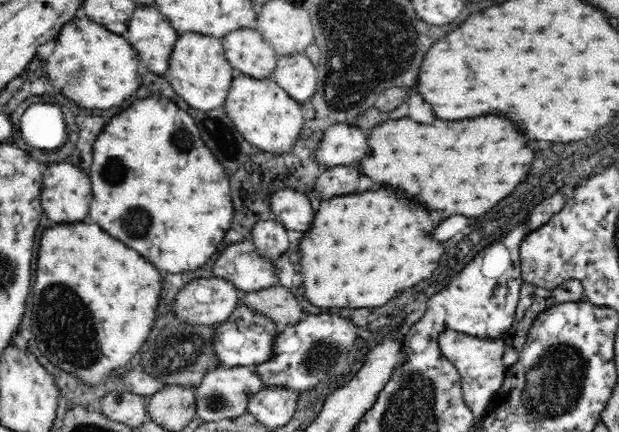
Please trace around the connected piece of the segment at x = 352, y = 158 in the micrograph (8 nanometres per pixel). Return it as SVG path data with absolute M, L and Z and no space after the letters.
M336 124L328 128L322 136L320 146L316 147L315 159L327 168L346 166L358 162L366 154L366 134L348 124Z

